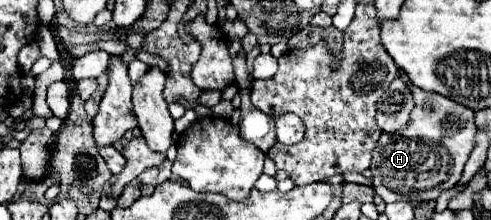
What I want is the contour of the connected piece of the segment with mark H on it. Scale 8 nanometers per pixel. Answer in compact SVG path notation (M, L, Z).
M399 71L399 77L407 83L415 107L411 111L407 127L401 129L401 133L383 133L379 137L379 145L373 151L371 163L373 187L385 203L431 201L437 199L441 191L451 189L459 183L469 153L475 147L475 113L439 93L429 93L417 85L409 85L405 71Z

